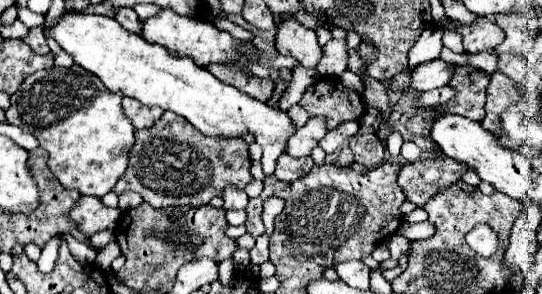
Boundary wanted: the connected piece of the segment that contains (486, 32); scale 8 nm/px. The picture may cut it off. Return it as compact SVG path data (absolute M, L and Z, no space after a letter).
M476 17L476 21L470 25L462 25L458 21L446 19L444 27L462 35L464 49L468 53L480 53L486 49L494 49L504 39L504 31L498 27L498 23L490 21L488 17Z

